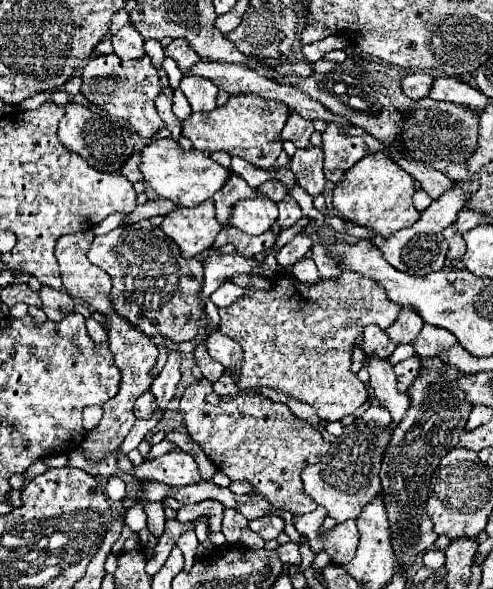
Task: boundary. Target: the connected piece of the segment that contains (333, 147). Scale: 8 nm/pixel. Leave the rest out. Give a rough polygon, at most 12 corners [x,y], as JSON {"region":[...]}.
{"region":[[328,123],[324,173],[340,183],[362,157],[384,145],[358,127]]}

